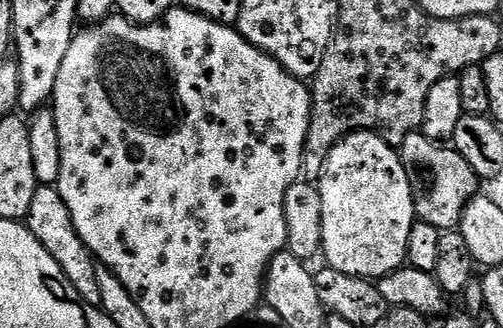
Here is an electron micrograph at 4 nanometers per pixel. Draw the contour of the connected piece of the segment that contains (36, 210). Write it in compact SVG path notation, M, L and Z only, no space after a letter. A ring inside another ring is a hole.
M58 185L38 186L33 192L33 201L25 219L25 225L37 240L41 240L41 248L61 264L61 272L69 276L69 284L81 292L83 299L89 304L101 307L101 288L97 285L97 263L95 255L89 252L85 240L77 236L77 228L73 228L73 216L69 216L69 208L65 208L65 200L61 200Z

